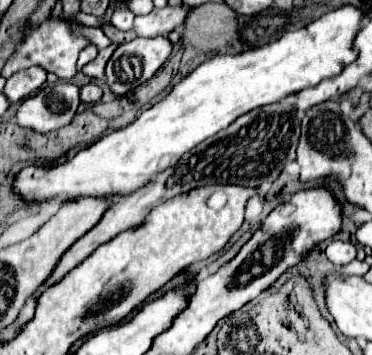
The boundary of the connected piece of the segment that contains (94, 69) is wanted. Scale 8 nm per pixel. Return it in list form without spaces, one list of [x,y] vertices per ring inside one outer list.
[[[110,45],[110,47],[104,47],[102,51],[98,51],[98,57],[96,57],[94,61],[90,61],[90,63],[82,69],[82,73],[88,75],[88,77],[94,77],[94,79],[104,79],[104,67],[106,67],[108,59],[112,57],[114,49],[116,49],[116,45]]]

